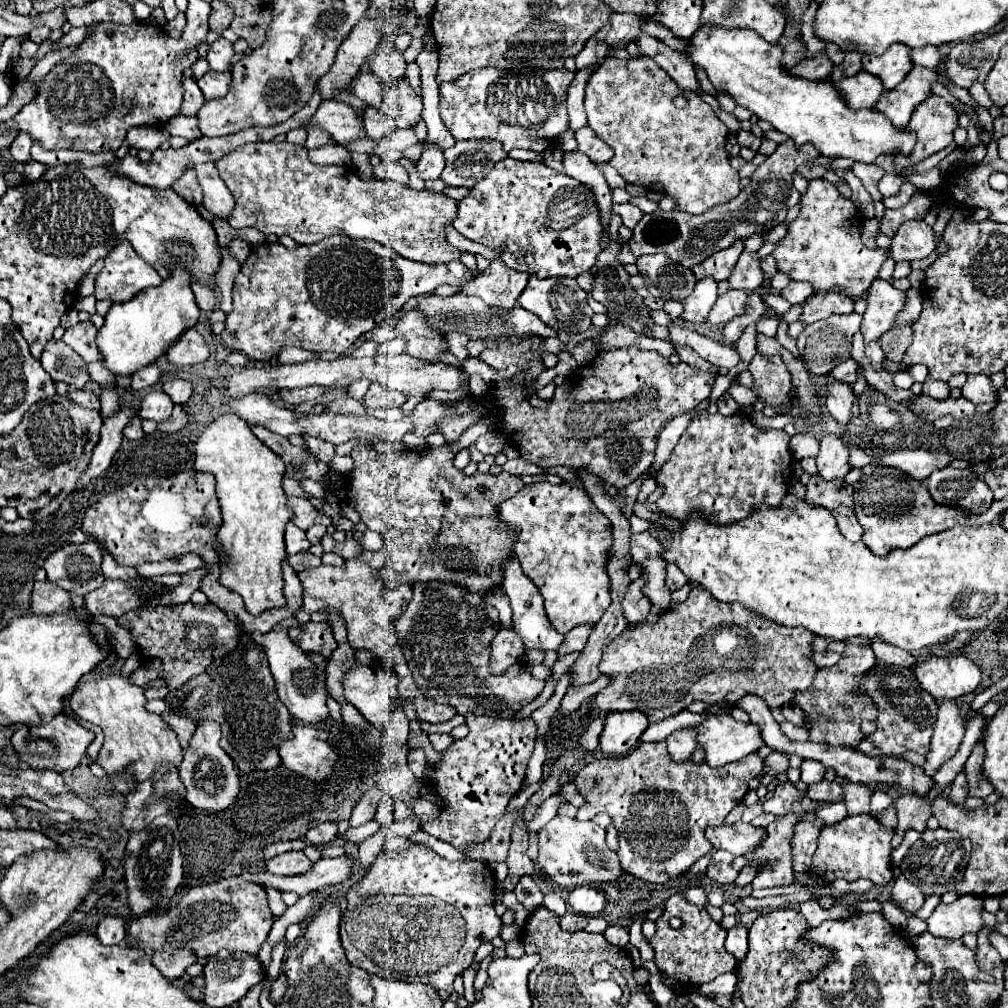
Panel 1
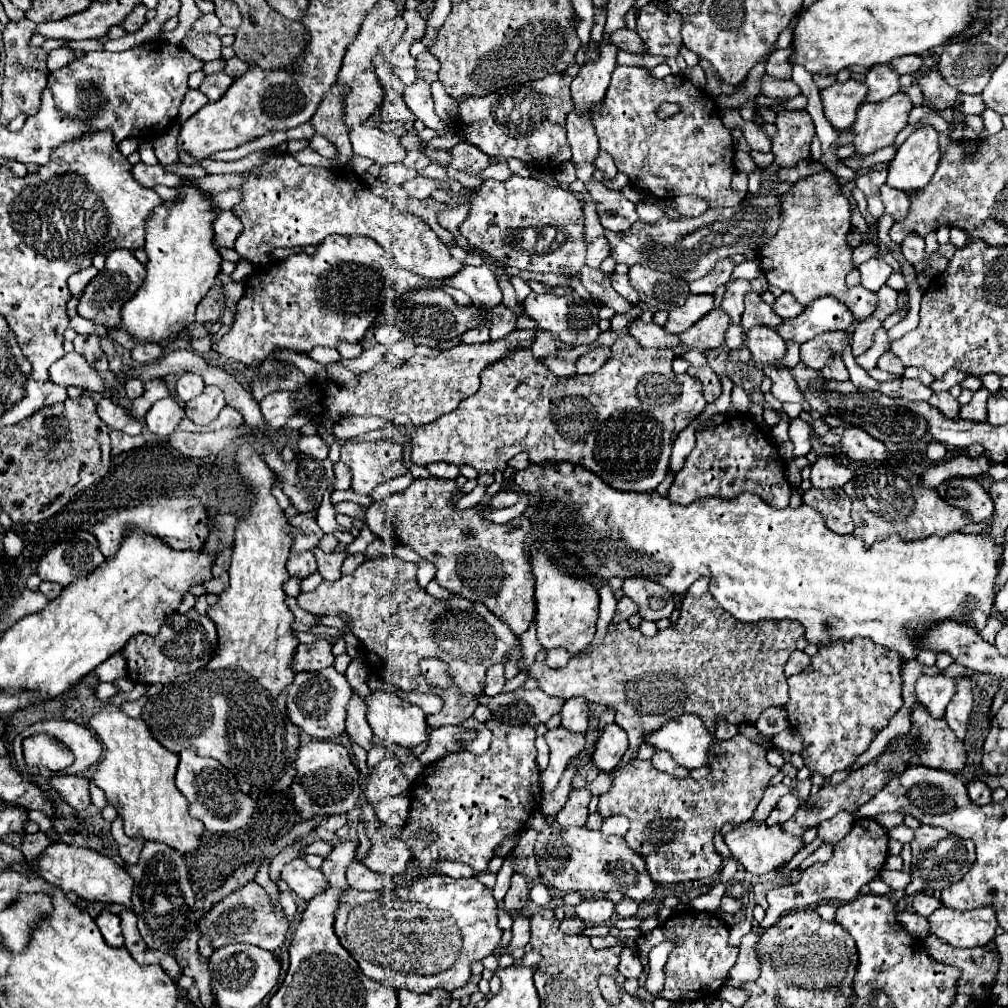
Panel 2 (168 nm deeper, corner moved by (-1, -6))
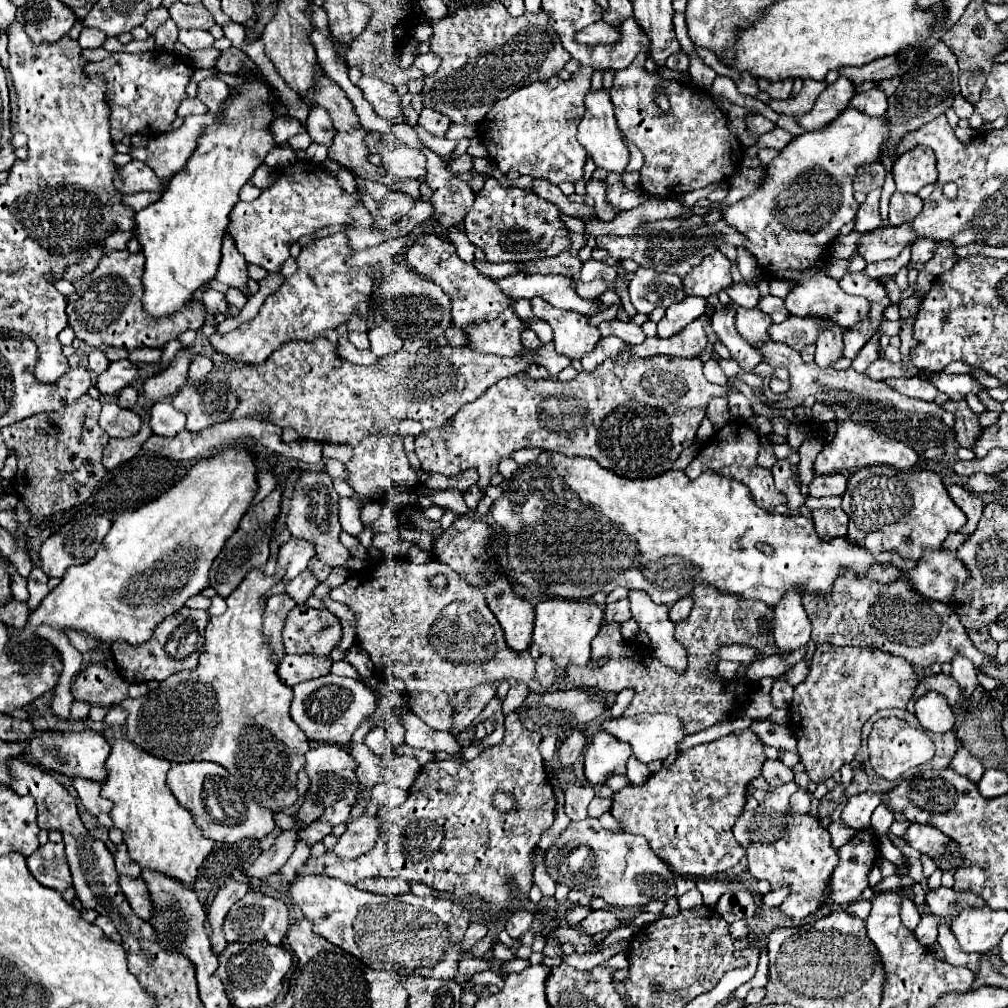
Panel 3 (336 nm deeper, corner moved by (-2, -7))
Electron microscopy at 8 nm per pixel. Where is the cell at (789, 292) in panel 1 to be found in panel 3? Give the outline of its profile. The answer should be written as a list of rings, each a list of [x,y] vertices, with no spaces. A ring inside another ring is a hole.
[[[773,295],[763,297],[763,299],[759,301],[759,309],[761,309],[763,313],[771,315],[773,323],[783,323],[783,321],[789,317],[789,311],[787,311],[787,307],[785,307],[785,301],[779,299],[779,297],[773,297]]]

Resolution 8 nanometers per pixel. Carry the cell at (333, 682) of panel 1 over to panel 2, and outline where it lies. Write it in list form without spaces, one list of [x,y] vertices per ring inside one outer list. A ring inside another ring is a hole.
[[[358,694],[354,696],[354,700],[350,700],[348,706],[348,718],[346,718],[346,734],[350,736],[350,740],[354,744],[358,744],[362,750],[370,750],[372,748],[372,730],[366,722],[366,706],[362,704],[362,700],[358,698]]]

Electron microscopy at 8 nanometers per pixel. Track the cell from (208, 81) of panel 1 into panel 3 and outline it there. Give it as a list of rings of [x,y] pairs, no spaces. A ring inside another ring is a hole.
[[[205,79],[199,83],[199,93],[197,97],[209,107],[209,111],[219,111],[223,107],[223,103],[229,99],[231,89],[227,83],[223,83],[221,79]]]

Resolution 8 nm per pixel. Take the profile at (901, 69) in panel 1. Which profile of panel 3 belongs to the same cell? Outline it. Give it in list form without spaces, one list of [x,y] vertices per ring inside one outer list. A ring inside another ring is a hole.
[[[873,87],[865,93],[855,93],[851,99],[851,105],[867,115],[883,115],[887,111],[887,95],[883,89]]]

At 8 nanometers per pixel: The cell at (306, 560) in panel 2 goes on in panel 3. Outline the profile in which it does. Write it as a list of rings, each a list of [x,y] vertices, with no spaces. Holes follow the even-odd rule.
[[[305,569],[301,575],[297,575],[295,579],[291,579],[285,585],[285,591],[295,599],[297,605],[303,605],[307,601],[307,597],[311,597],[311,591],[317,587],[317,577],[313,575],[311,569]]]

